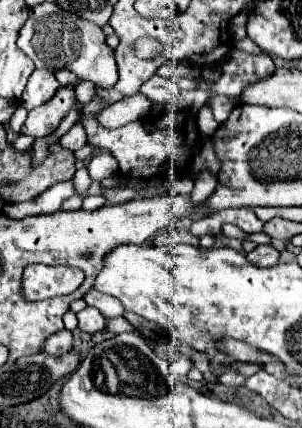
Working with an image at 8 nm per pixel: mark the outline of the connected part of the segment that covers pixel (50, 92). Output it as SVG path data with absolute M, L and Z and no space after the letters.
M35 69L33 75L29 77L29 83L23 91L23 97L21 97L21 105L31 111L43 103L47 103L55 93L57 93L57 79L51 71L47 69Z

